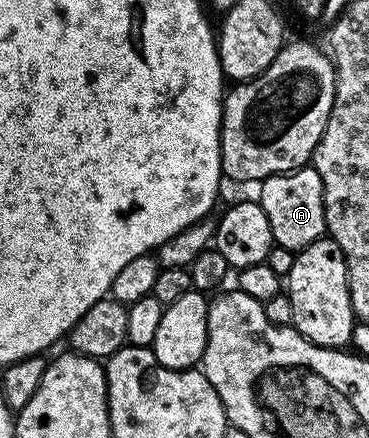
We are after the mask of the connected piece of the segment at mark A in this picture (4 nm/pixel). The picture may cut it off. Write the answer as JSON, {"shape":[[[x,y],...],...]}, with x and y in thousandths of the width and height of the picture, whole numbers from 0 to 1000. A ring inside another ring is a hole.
{"shape":[[[848,381],[799,386],[794,395],[751,395],[707,416],[705,466],[751,557],[799,573],[829,568],[883,532],[883,475],[873,411]]]}

